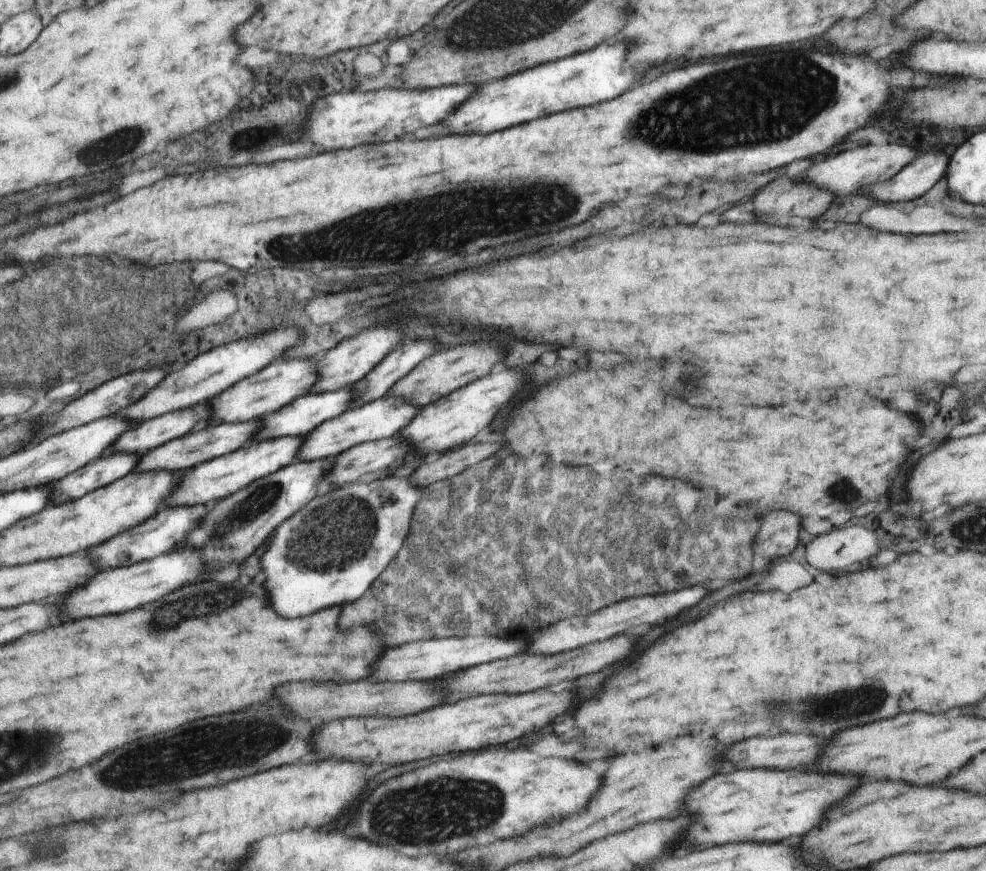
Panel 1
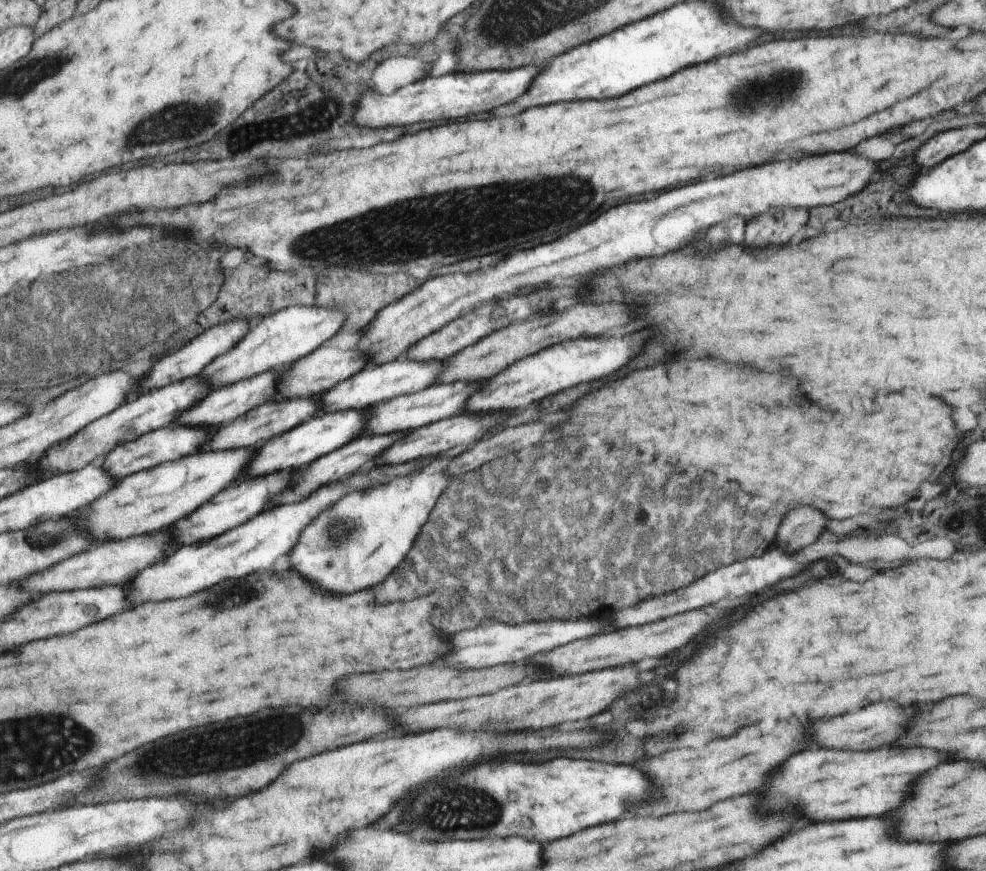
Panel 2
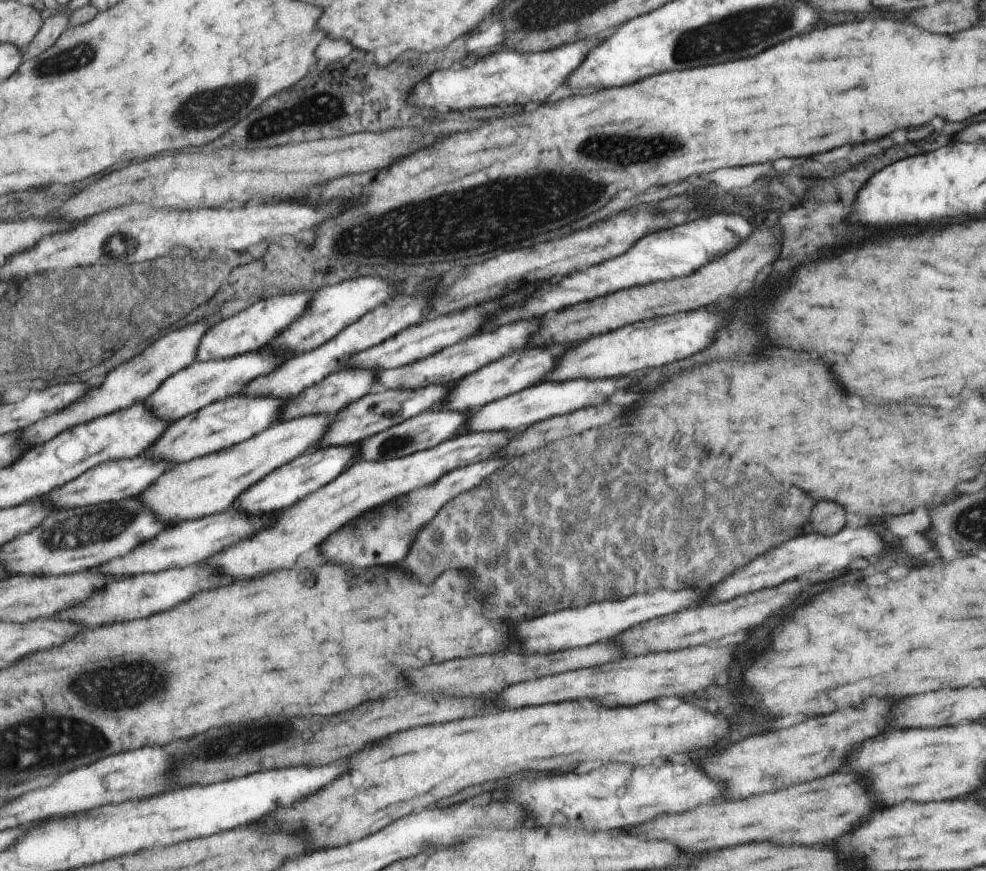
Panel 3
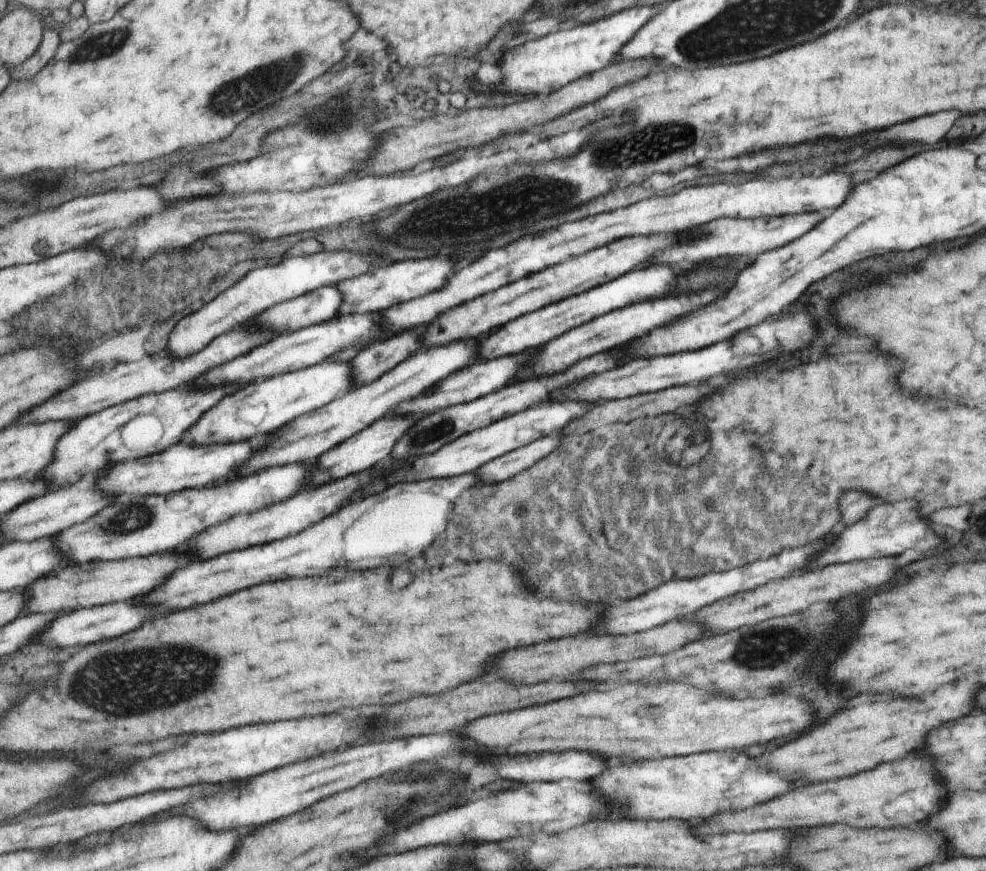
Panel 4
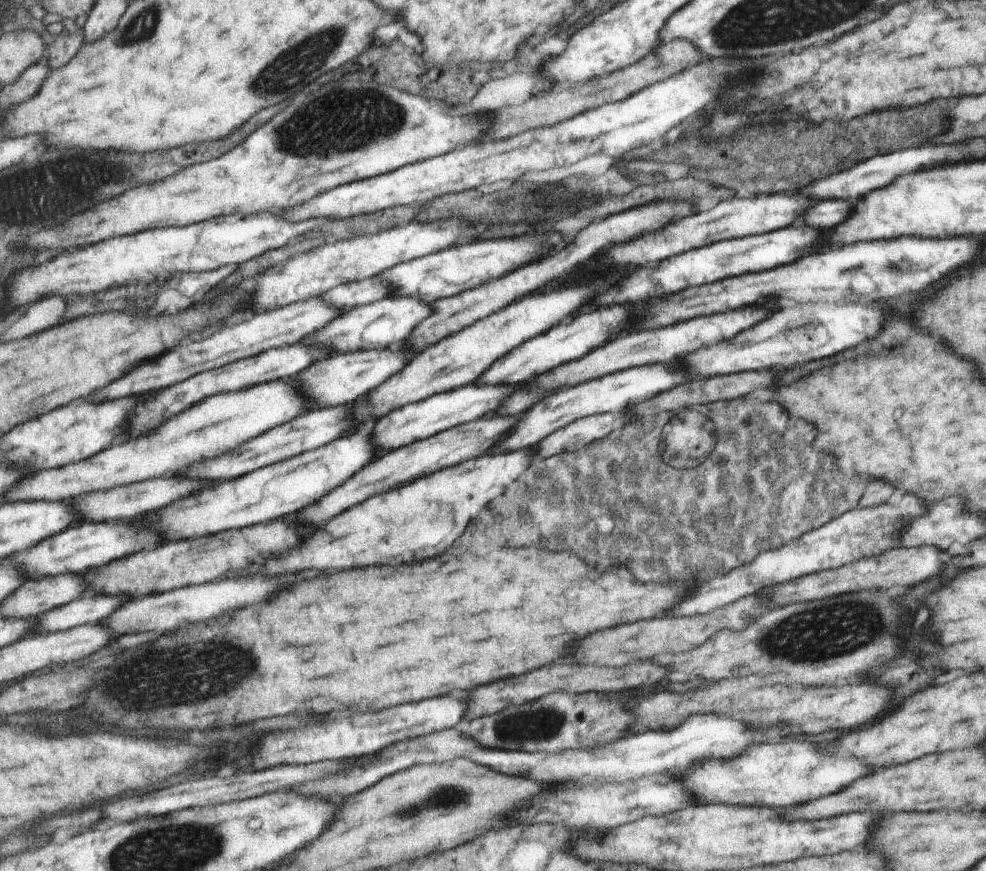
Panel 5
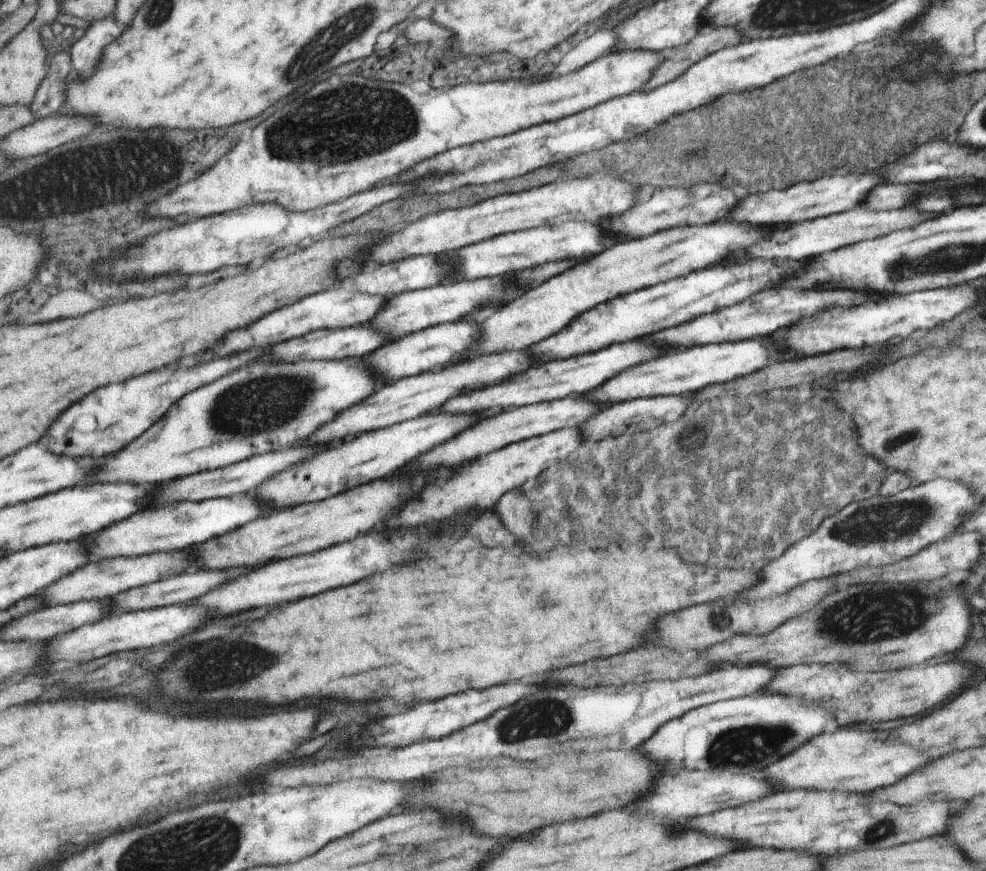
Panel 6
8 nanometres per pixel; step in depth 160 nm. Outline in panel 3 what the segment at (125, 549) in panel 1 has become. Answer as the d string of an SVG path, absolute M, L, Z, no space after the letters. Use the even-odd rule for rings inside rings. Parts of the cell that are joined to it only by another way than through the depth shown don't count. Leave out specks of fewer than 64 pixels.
M358 444L345 445L344 447L317 448L315 451L307 451L300 457L286 465L280 466L273 473L268 474L262 481L256 482L249 487L247 492L243 492L237 500L235 506L241 512L247 514L273 514L283 508L289 508L308 494L324 487L328 482L334 481L345 469L357 463Z

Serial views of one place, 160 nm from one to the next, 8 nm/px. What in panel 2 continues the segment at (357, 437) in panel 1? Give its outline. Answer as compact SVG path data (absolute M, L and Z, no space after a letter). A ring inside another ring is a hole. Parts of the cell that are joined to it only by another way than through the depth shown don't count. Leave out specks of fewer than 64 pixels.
M442 384L431 385L425 390L409 394L409 396L398 396L385 402L373 405L368 412L368 425L360 434L361 437L372 437L379 435L391 435L395 433L410 433L425 425L434 422L460 416L464 412L464 404L468 398L479 388L479 384Z

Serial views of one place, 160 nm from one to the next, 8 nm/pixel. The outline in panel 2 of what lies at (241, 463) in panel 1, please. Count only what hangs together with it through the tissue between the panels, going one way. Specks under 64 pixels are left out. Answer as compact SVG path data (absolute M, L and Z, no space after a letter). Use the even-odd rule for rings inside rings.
M368 407L363 411L348 410L321 414L307 419L281 436L273 437L263 448L259 448L254 461L247 468L247 476L263 477L281 471L301 469L314 460L349 444L352 440L361 437L360 434L368 425L368 412L371 409L372 407Z

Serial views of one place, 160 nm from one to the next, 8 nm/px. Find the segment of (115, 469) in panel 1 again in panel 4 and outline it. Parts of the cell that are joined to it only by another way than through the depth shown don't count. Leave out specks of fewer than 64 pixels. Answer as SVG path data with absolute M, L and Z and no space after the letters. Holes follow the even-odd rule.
M327 360L306 369L255 381L235 394L229 394L211 412L203 414L203 418L199 418L199 422L189 428L193 440L191 444L231 444L272 434L294 422L297 417L312 413L331 400L345 396L356 386L353 377L354 371L350 363Z

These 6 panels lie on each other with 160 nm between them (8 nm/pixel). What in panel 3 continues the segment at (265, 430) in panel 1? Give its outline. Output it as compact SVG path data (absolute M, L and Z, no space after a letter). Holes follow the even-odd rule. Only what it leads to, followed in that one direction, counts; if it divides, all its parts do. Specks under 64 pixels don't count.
M527 320L527 322L501 326L501 328L497 328L493 332L483 332L483 334L467 338L465 342L459 342L459 344L455 344L451 348L445 348L439 354L422 358L407 366L380 370L376 382L384 386L386 390L417 390L417 388L427 388L427 386L431 385L456 383L459 379L477 372L479 368L499 360L499 356L523 348L523 344L527 342L529 334L535 332L535 328L537 328L537 320Z

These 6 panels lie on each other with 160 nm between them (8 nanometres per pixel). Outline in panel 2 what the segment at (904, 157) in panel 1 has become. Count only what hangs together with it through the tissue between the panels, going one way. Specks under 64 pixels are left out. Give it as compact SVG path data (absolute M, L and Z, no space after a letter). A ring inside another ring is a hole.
M837 152L837 154L801 158L799 162L787 160L787 162L775 162L775 164L767 164L767 166L759 166L759 168L751 168L751 170L747 168L747 170L739 170L739 172L729 174L729 176L711 178L711 180L703 180L703 182L697 182L691 186L663 192L663 194L659 194L647 202L627 202L627 204L621 204L617 208L609 208L607 212L597 216L593 222L583 224L581 228L577 228L577 230L573 230L573 232L569 232L569 234L565 234L565 236L561 236L549 244L543 244L543 246L537 246L531 250L513 252L503 262L499 262L499 266L493 266L487 272L453 274L453 276L429 280L425 286L421 286L413 294L405 296L401 302L391 304L385 310L378 312L377 316L364 328L365 331L359 334L360 339L356 350L361 350L361 353L365 352L367 358L371 358L371 364L375 364L375 366L381 366L385 362L393 362L401 354L405 354L409 346L417 344L421 338L441 330L451 320L459 318L461 312L481 304L481 302L491 302L491 300L495 300L495 296L499 298L505 294L513 294L515 290L519 290L519 286L521 288L523 286L543 286L543 284L567 286L569 284L567 280L579 282L579 280L587 278L587 274L597 272L605 266L613 268L613 266L619 266L631 258L657 256L657 254L665 254L669 250L677 250L683 244L691 242L699 230L705 230L705 228L709 228L709 226L713 226L725 218L731 218L731 214L749 220L749 218L765 212L765 208L771 208L771 206L775 206L775 208L777 206L811 208L811 206L819 206L819 204L835 204L839 200L858 193L865 185L868 185L871 177L877 176L877 174L873 174L875 170L877 170L875 160L853 156L851 152L847 152L847 154Z

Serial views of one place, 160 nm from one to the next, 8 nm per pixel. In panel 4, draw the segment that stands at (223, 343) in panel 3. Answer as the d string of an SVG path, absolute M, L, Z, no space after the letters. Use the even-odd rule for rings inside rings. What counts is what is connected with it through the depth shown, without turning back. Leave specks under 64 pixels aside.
M325 285L310 293L298 296L296 299L283 301L278 305L273 305L270 309L264 310L251 320L252 326L259 333L265 332L267 335L278 337L280 334L295 332L334 319L343 301L343 295L335 285Z

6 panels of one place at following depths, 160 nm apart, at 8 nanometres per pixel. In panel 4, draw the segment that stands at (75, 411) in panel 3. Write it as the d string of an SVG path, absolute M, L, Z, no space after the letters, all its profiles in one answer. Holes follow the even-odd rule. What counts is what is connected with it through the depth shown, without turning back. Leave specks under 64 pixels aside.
M329 251L305 257L289 257L277 265L261 267L249 272L244 280L233 285L197 312L182 318L172 330L169 348L163 352L175 354L175 358L189 358L198 354L219 338L238 327L249 324L259 313L289 299L310 293L325 285L337 286L341 281L358 277L381 264L381 255Z

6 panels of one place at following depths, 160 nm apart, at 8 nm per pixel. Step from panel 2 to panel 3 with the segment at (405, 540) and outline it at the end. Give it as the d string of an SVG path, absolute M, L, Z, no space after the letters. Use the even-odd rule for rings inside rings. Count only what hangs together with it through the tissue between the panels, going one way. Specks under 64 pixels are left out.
M487 459L466 467L459 467L444 474L432 485L417 487L415 490L400 496L391 503L381 505L377 510L364 512L357 517L355 522L347 523L347 526L334 530L321 546L323 556L329 558L329 562L343 566L343 568L371 568L371 566L393 566L407 558L409 550L413 550L413 544L417 534L426 529L442 506L451 504L455 496L461 492L467 492L475 486L479 486L485 478L494 478L495 470L505 462L505 459ZM395 504L395 506L393 506Z

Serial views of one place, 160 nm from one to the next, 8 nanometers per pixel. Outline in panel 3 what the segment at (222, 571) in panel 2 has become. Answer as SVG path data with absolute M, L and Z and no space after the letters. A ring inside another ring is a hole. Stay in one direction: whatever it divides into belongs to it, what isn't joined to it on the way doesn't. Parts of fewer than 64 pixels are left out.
M517 431L494 433L467 433L453 437L436 447L419 451L404 457L382 461L361 461L345 469L334 481L328 482L319 490L308 494L293 504L291 508L275 516L275 524L263 528L225 548L223 552L209 558L205 564L211 564L219 574L227 578L253 578L281 568L293 568L301 554L317 548L325 538L343 524L353 521L367 510L376 508L415 490L429 486L444 474L498 456L499 449L506 447L506 442Z

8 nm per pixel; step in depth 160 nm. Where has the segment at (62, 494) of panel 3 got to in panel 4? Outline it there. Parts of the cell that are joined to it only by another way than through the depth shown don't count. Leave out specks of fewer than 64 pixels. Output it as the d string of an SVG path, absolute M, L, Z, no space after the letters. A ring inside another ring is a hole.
M270 436L255 438L251 442L231 444L231 446L203 446L203 448L189 448L187 442L181 442L177 446L171 446L171 450L165 450L163 454L147 456L147 458L131 460L131 462L119 462L110 466L111 472L103 474L99 480L95 477L95 486L101 492L107 492L111 496L123 496L129 494L171 494L187 490L187 488L201 488L211 486L217 480L225 480L235 472L235 468L246 464L259 449L270 441ZM223 474L223 476L221 476Z

